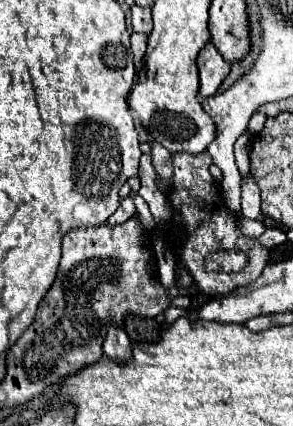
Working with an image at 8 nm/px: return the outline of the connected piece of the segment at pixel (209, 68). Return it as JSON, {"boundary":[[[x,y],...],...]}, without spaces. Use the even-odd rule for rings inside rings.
{"boundary":[[[206,43],[196,63],[200,69],[200,95],[206,99],[218,91],[222,79],[230,73],[230,63],[224,61],[212,43]]]}

